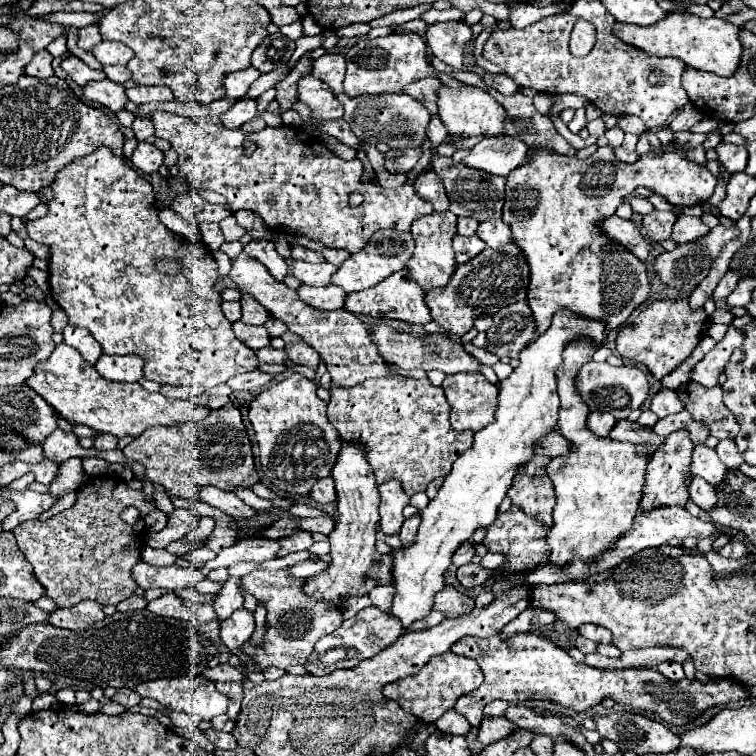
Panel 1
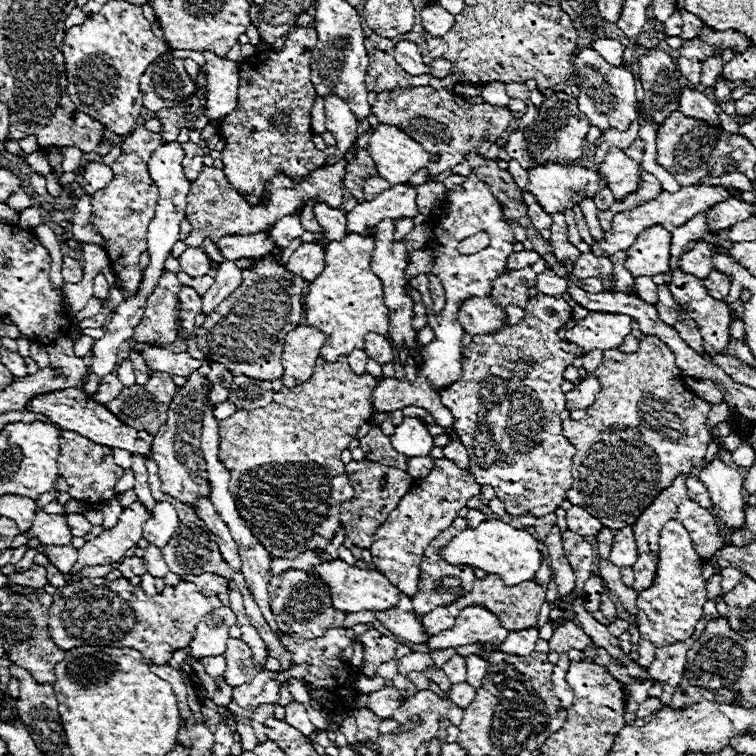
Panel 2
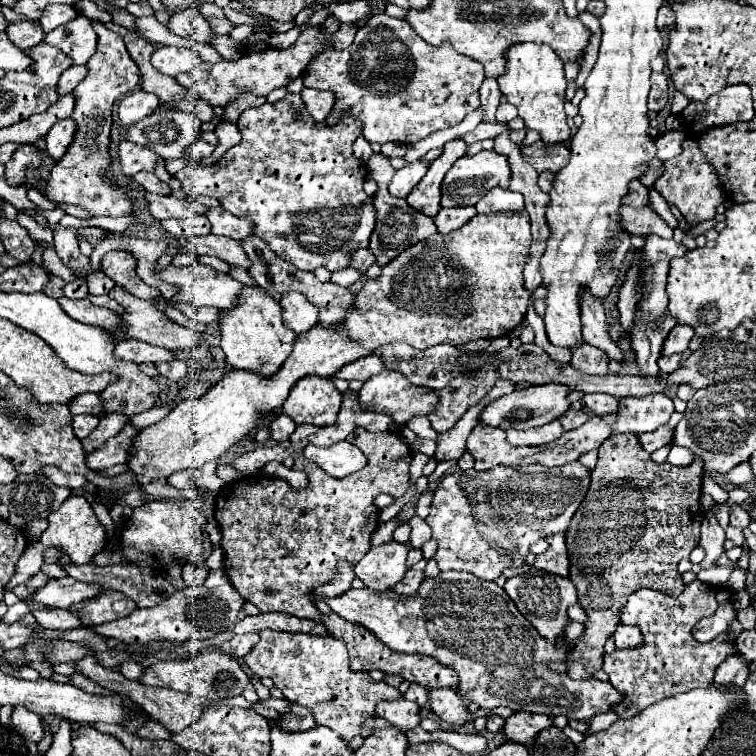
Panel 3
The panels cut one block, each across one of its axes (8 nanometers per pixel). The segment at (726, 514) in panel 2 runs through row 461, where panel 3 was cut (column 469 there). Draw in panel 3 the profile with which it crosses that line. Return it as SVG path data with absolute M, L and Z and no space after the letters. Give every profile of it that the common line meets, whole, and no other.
M450 686L430 688L428 690L428 704L438 718L454 724L456 728L462 728L466 722L474 720L474 716L466 708L466 702L462 700L462 696Z

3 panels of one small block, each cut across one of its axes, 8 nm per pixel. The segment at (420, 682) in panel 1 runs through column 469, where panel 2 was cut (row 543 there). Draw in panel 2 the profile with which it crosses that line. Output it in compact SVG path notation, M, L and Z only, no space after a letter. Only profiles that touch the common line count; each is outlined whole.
M680 520L664 524L660 532L660 562L656 566L656 578L648 590L638 592L638 630L644 640L654 642L656 646L668 646L672 642L686 640L694 634L694 626L702 618L702 606L708 600L706 580L702 578L702 558L694 550L688 530Z

